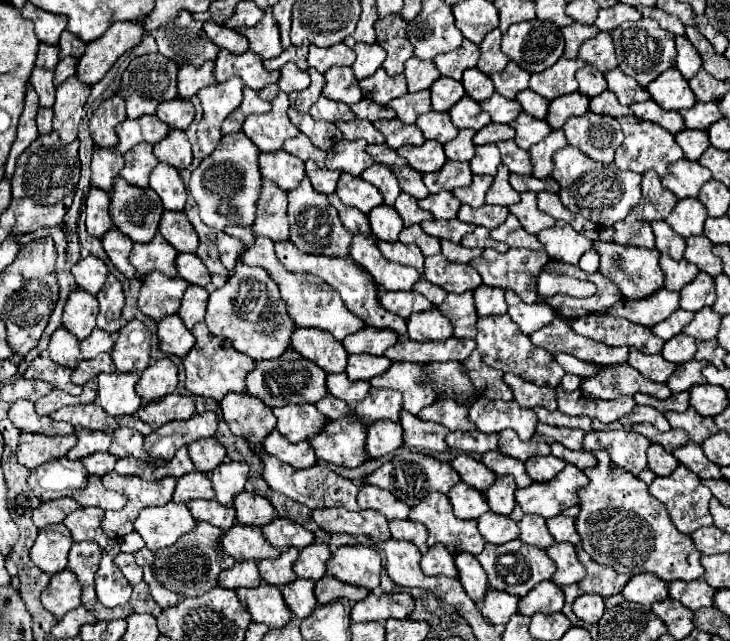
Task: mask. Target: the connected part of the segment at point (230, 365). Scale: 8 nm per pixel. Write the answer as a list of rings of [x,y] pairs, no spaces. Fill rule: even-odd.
[[[204,322],[196,324],[192,328],[192,334],[196,336],[196,346],[184,356],[184,372],[186,372],[186,390],[194,396],[208,396],[220,402],[228,392],[248,392],[246,388],[246,376],[254,370],[256,362],[254,358],[236,352],[224,338],[214,336]]]

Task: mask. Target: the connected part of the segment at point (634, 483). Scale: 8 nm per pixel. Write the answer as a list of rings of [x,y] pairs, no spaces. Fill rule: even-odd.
[[[598,450],[594,455],[598,460],[597,465],[584,470],[589,485],[578,490],[580,514],[576,518],[576,530],[582,538],[584,550],[598,564],[612,566],[614,570],[628,572],[632,576],[652,572],[666,582],[690,582],[702,578],[702,554],[694,548],[690,536],[684,536],[676,530],[664,504],[648,492],[648,486],[642,480],[630,472],[624,472],[622,468],[612,469],[609,454],[605,450]]]

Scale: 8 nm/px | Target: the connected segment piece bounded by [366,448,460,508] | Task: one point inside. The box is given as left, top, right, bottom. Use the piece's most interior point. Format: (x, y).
(410, 476)

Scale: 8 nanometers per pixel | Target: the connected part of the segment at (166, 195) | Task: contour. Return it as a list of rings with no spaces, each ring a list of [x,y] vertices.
[[[160,162],[150,174],[150,188],[160,196],[166,210],[184,210],[186,188],[176,168]]]

